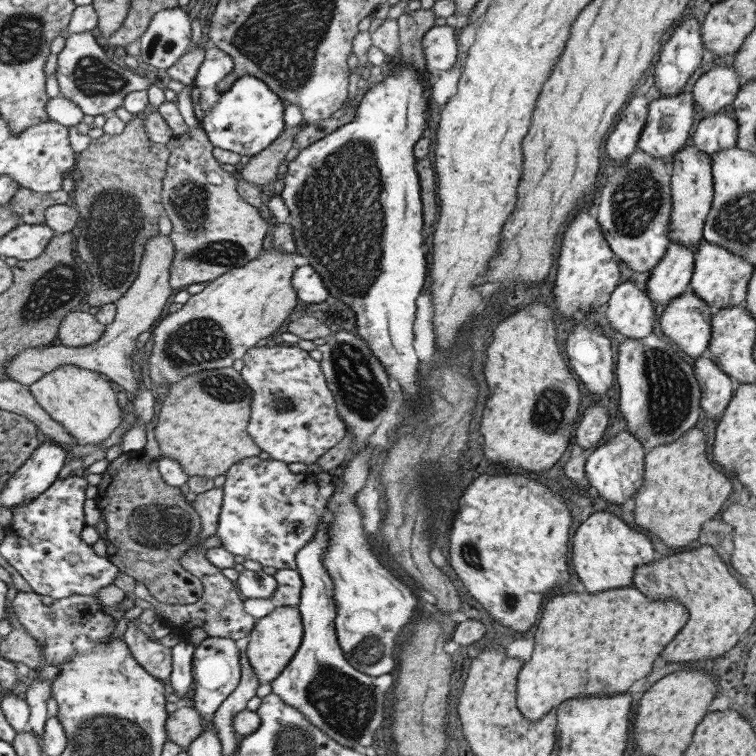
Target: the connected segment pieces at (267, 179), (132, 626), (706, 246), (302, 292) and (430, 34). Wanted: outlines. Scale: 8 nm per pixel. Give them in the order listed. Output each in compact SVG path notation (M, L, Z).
M298 124L295 127L287 127L281 134L271 141L261 153L249 157L247 163L241 168L238 178L244 179L255 187L269 187L277 176L279 166L285 161L287 150L292 147L293 137L305 126Z
M137 619L126 621L122 641L127 645L135 662L152 678L163 681L171 673L170 649L147 638L146 629L140 626Z
M701 239L694 248L693 272L688 288L697 298L705 302L713 317L722 308L743 304L752 270L753 266L743 261L741 257L735 257L729 251Z
M308 265L296 268L290 283L301 306L317 304L329 295L317 272Z
M448 25L432 26L421 39L426 70L436 74L451 68L456 62L458 43L453 27Z

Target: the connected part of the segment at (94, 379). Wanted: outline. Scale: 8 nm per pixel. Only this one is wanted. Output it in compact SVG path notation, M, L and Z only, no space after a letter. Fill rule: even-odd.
M62 364L56 369L51 370L51 372L44 374L33 384L28 385L28 391L33 395L37 404L55 422L58 422L72 437L76 438L77 445L101 444L120 423L120 416L123 411L122 407L118 405L115 386L100 373L73 365Z

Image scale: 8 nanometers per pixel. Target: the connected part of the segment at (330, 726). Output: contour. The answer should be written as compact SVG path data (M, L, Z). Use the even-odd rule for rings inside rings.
M327 499L316 531L295 553L294 561L302 582L296 604L302 624L302 639L288 665L268 684L271 685L272 694L293 710L304 714L327 738L335 740L339 746L363 753L364 748L372 744L375 731L382 726L385 698L373 686L373 677L358 672L345 661L336 639L336 608L332 597L334 586L322 561L328 548L332 512L336 512L336 506Z

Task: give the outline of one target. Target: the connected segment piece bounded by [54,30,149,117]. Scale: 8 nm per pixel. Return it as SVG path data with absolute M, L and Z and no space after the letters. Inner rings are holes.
M89 32L70 34L65 39L61 51L56 54L54 75L59 95L79 106L83 114L89 116L109 116L115 108L121 106L126 94L133 91L147 90L149 81L132 73L129 68L114 63L103 50L103 44Z

